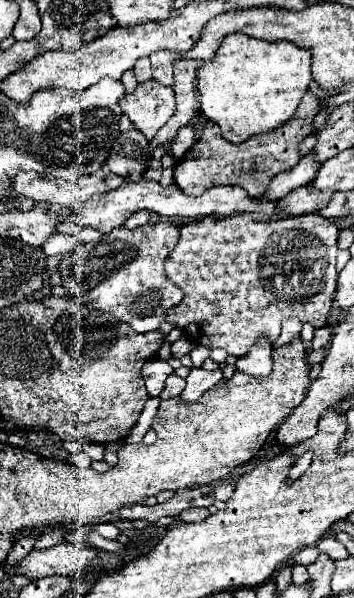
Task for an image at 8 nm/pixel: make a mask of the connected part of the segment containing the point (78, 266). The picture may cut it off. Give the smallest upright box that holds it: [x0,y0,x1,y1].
[58,221,182,333]

